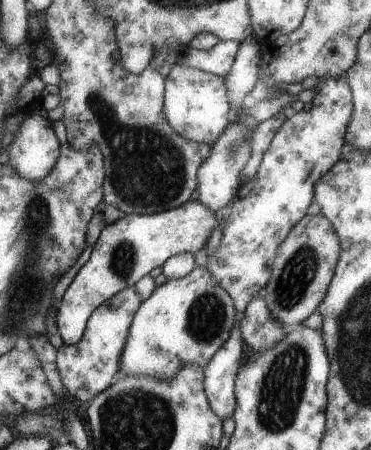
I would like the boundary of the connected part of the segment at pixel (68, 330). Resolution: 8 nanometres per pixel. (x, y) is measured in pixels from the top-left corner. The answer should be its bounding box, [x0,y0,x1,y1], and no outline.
[56,198,221,345]

